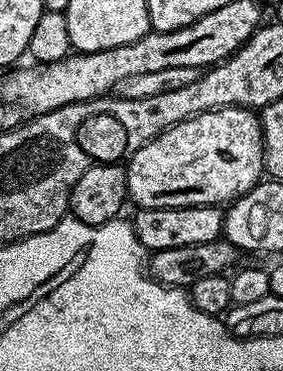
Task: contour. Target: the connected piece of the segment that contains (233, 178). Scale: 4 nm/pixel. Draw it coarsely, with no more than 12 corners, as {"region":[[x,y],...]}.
{"region":[[214,108],[126,161],[139,208],[227,206],[264,179],[260,117]]}

